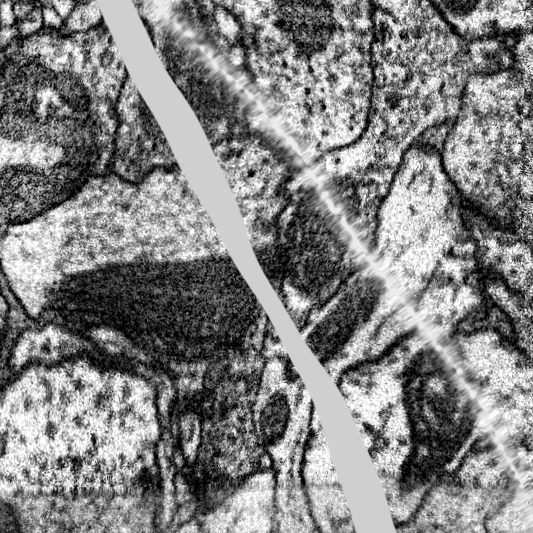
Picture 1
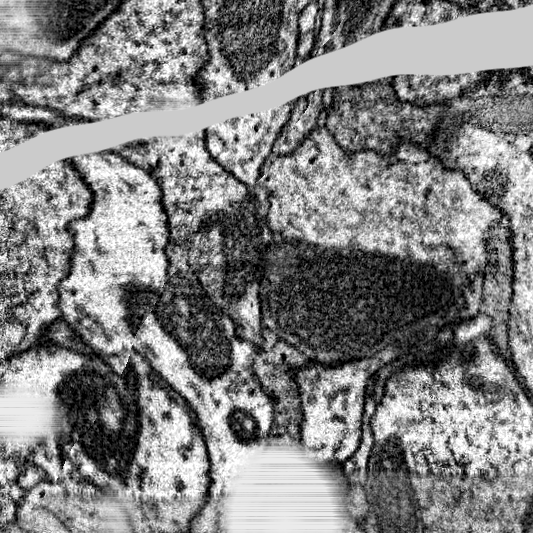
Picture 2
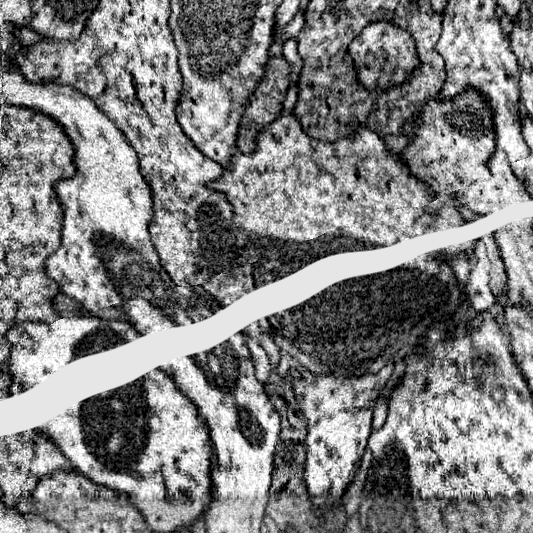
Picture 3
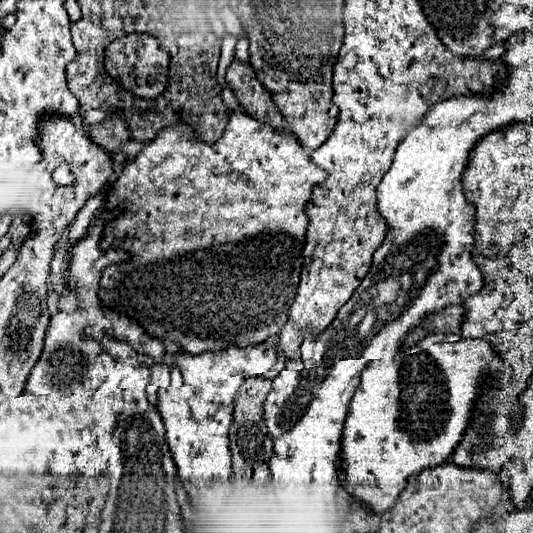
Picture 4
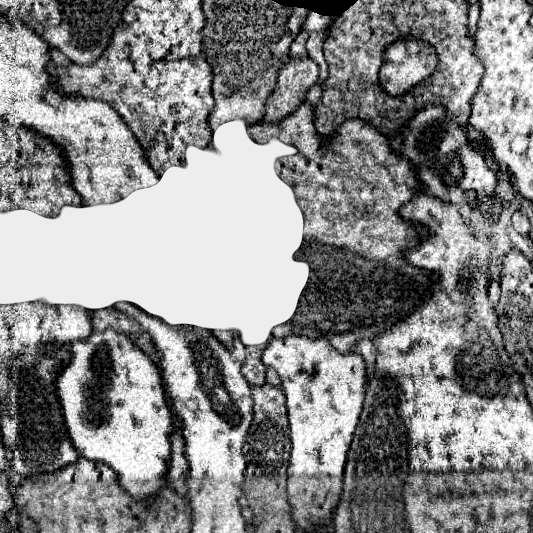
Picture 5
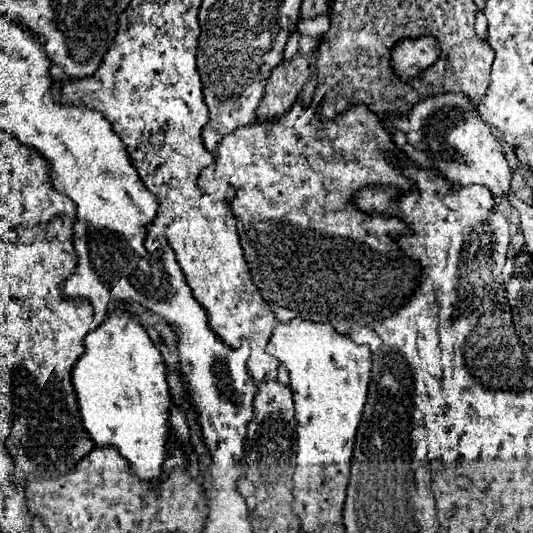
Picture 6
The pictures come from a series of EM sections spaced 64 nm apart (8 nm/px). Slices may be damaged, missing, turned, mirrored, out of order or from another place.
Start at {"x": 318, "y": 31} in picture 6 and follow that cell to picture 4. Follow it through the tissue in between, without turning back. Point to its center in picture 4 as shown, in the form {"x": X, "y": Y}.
{"x": 228, "y": 18}

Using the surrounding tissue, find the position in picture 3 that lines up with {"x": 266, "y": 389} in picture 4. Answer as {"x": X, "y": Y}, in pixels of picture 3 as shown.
{"x": 272, "y": 401}

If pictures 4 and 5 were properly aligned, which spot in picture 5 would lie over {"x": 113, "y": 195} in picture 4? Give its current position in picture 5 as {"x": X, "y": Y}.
{"x": 431, "y": 197}

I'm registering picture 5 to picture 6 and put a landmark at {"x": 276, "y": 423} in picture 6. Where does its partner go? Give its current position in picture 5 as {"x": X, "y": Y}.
{"x": 269, "y": 432}

